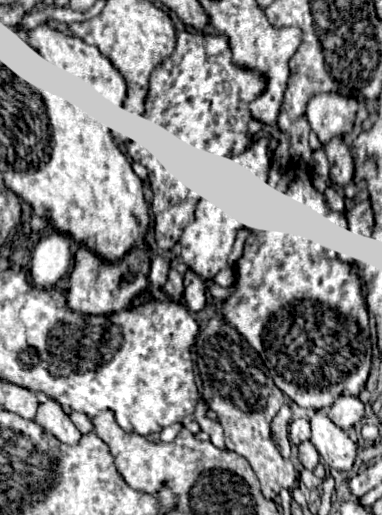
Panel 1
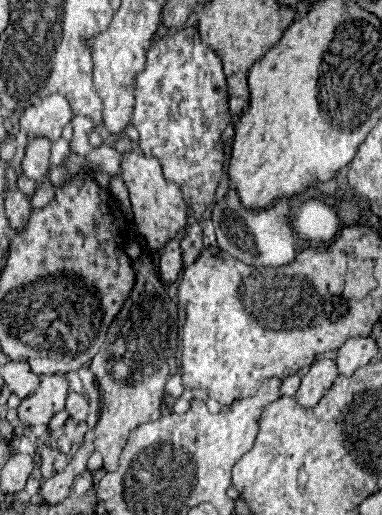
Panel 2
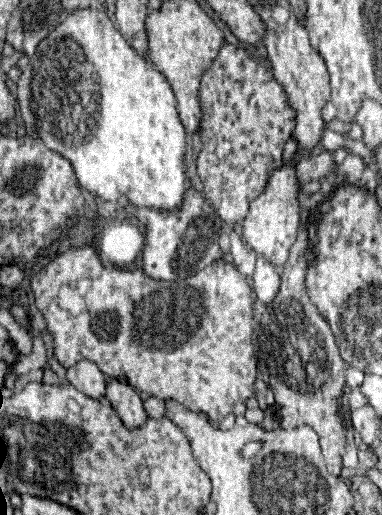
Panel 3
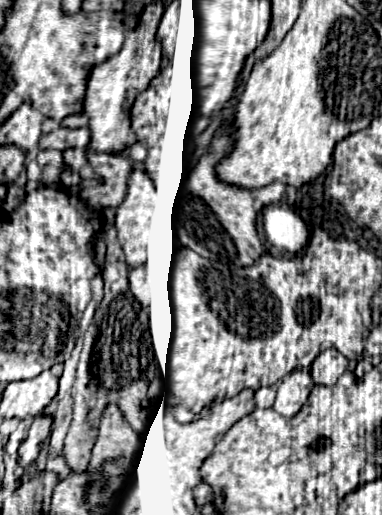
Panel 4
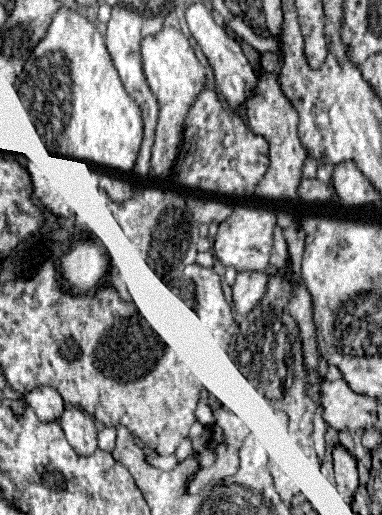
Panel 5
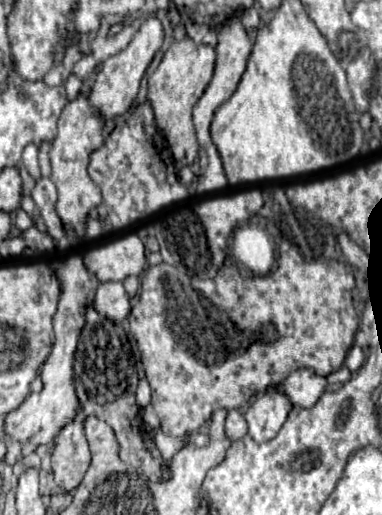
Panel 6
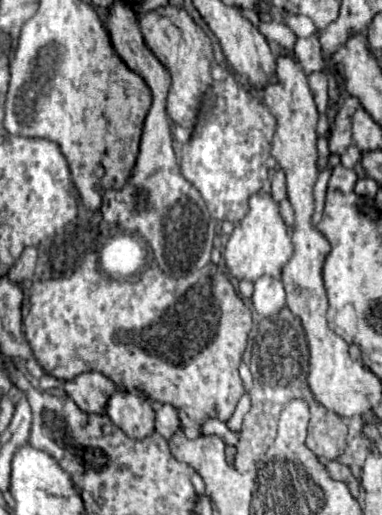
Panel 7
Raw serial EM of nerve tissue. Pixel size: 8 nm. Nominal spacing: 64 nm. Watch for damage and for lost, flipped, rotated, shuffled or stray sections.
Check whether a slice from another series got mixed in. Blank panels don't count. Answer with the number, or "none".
none

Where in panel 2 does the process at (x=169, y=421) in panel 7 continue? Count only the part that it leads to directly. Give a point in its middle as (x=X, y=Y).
(x=289, y=387)

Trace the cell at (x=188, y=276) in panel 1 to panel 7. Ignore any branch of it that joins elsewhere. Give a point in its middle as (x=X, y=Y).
(x=270, y=295)

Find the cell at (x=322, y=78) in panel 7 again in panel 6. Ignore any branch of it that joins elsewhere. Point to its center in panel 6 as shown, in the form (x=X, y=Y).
(x=43, y=152)

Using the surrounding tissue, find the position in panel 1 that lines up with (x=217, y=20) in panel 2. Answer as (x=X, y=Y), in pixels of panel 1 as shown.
(x=156, y=31)

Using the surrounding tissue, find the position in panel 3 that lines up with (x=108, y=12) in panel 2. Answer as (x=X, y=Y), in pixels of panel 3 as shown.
(x=310, y=19)

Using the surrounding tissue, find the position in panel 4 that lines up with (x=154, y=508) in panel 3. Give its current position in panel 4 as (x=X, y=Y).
(x=265, y=496)

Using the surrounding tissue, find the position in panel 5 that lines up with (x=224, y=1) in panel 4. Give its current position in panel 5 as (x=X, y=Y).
(x=172, y=42)

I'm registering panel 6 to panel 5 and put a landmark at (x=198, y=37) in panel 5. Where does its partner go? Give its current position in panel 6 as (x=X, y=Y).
(x=155, y=47)

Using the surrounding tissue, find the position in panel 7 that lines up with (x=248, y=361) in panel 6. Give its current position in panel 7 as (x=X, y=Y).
(x=140, y=358)

